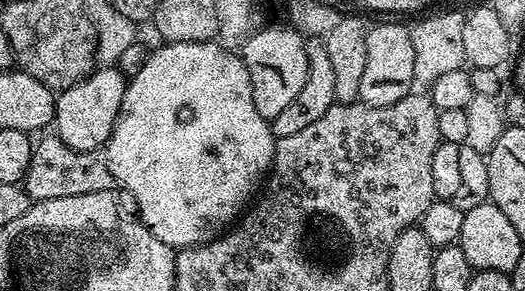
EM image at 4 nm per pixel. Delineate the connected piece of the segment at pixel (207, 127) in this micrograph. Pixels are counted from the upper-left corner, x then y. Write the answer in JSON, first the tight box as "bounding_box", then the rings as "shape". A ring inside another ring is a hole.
{"bounding_box":[106,40,277,250],"shape":[[[207,40],[173,44],[164,42],[159,46],[161,48],[157,52],[149,55],[142,70],[128,80],[106,153],[108,168],[117,185],[121,189],[130,186],[130,190],[138,192],[134,207],[140,211],[140,223],[148,227],[154,238],[162,238],[166,246],[179,250],[192,248],[196,244],[209,244],[245,211],[246,205],[253,199],[252,191],[259,184],[261,187],[262,181],[269,175],[277,139],[272,135],[271,123],[264,120],[262,114],[258,114],[258,106],[254,106],[250,74],[235,51],[228,51],[220,43]],[[160,140],[182,140],[182,144],[178,144],[182,148],[176,146],[174,152],[168,150],[166,154],[166,148],[158,148],[166,146],[160,144]]]}

